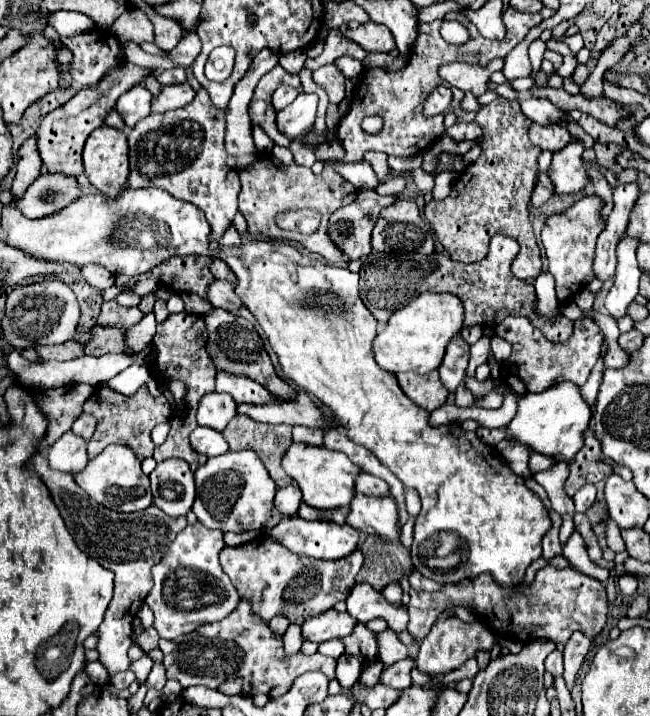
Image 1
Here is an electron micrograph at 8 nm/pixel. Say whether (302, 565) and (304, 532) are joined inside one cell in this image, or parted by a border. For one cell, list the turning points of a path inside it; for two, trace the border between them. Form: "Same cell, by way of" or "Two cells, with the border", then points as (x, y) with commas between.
Two cells, with the border (263, 532), (274, 538), (277, 542), (284, 544), (289, 550), (297, 554), (316, 558), (317, 560), (340, 560), (350, 556), (359, 549)

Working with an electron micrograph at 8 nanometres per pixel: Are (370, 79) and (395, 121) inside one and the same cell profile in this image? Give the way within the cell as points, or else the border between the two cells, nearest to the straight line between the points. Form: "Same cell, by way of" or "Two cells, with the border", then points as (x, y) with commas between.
Same cell, by way of (395, 117)

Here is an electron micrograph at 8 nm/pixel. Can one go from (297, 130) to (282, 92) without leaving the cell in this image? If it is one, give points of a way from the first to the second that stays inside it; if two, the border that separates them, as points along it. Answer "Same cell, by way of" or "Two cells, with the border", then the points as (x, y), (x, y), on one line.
Two cells, with the border (277, 112), (284, 110), (287, 106), (289, 106), (289, 104), (292, 104), (295, 101), (295, 98), (297, 98), (297, 96), (300, 94)

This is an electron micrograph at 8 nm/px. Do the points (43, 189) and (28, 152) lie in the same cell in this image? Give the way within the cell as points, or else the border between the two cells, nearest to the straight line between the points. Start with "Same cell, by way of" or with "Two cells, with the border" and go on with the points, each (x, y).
Two cells, with the border (13, 200), (17, 201), (18, 199), (20, 199), (20, 197), (23, 197), (24, 193), (27, 191), (27, 188), (42, 173)

